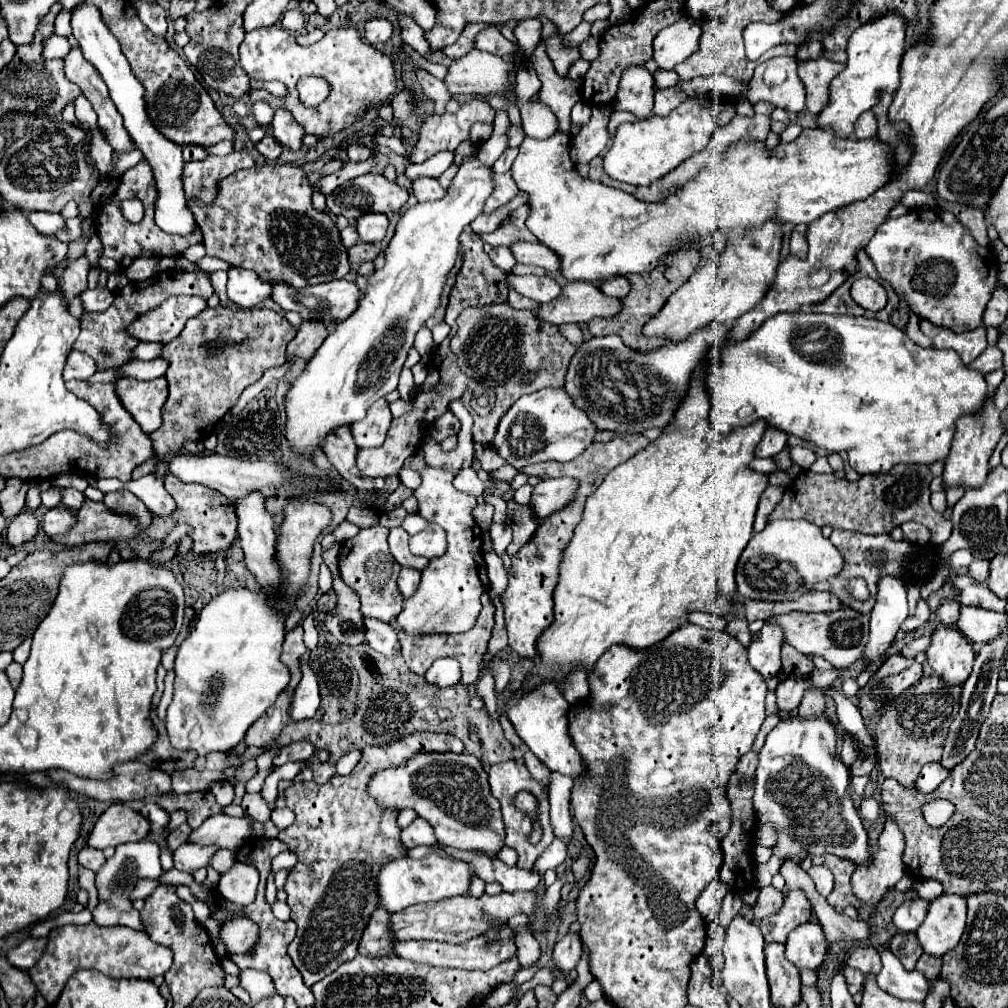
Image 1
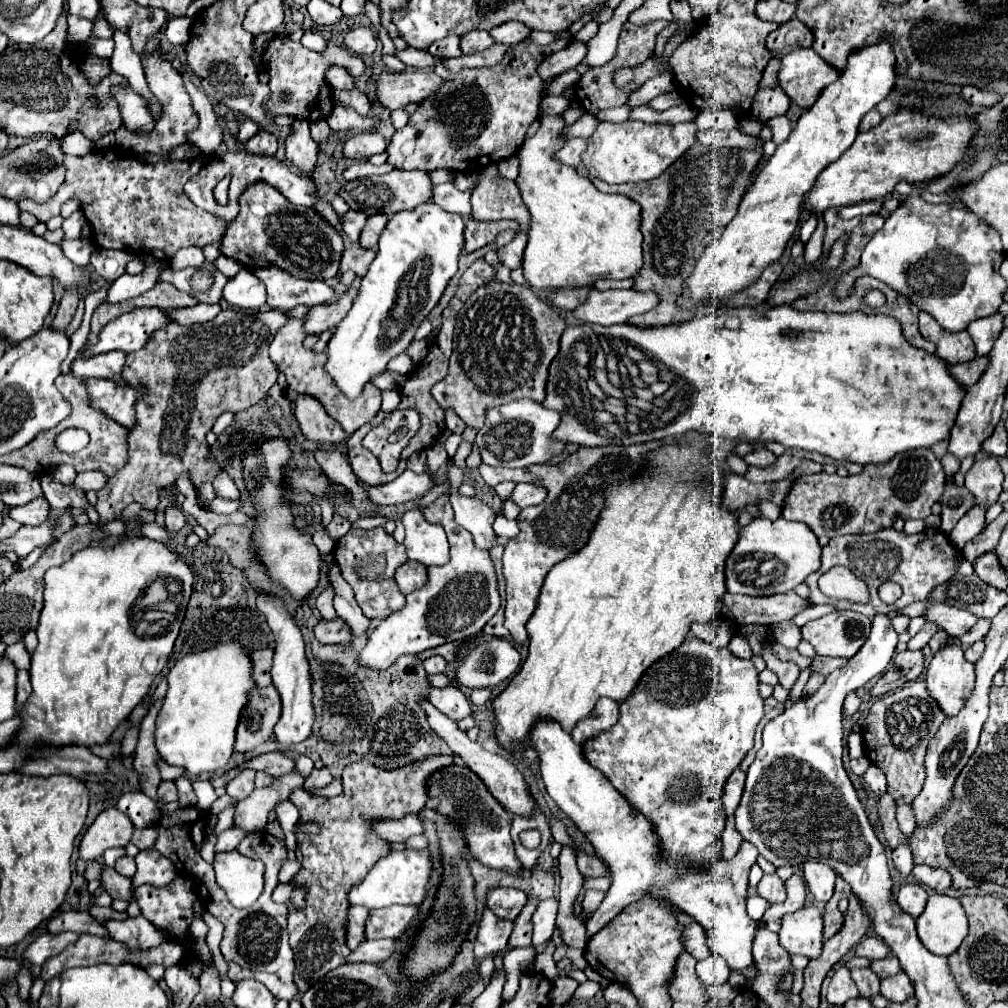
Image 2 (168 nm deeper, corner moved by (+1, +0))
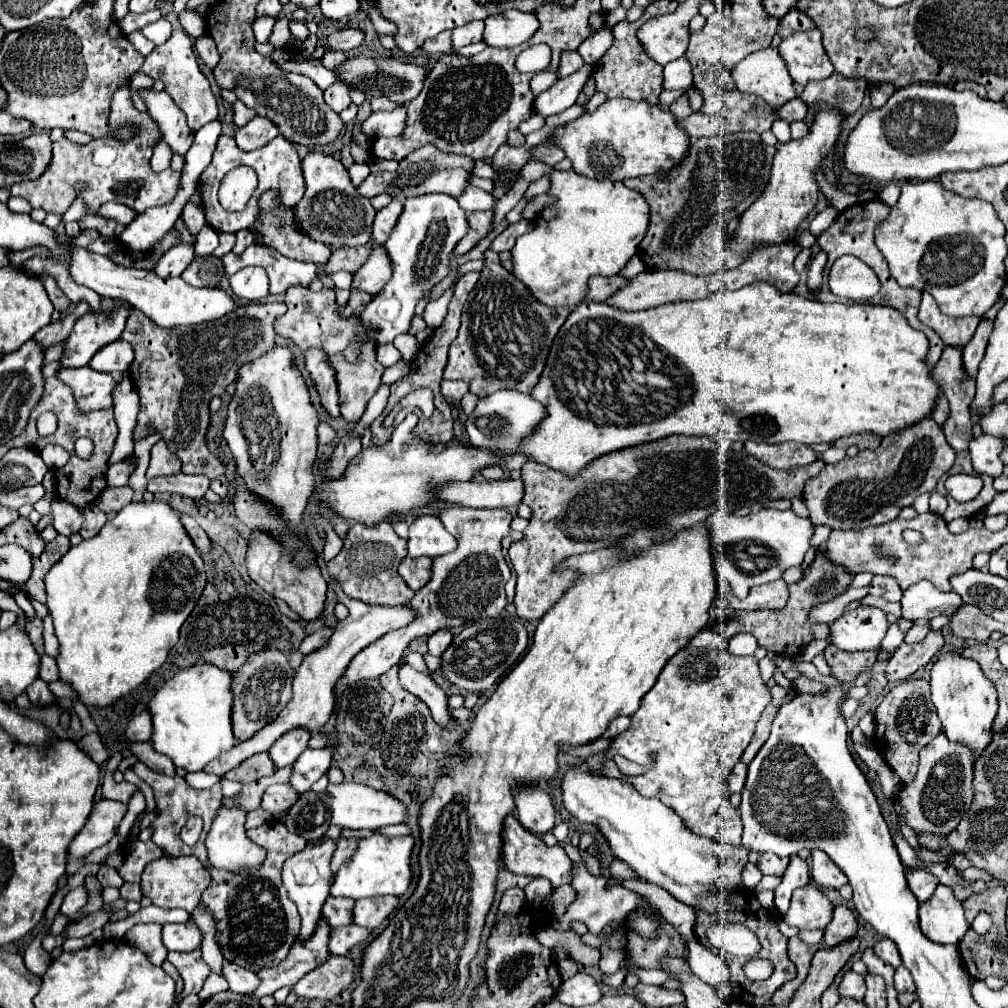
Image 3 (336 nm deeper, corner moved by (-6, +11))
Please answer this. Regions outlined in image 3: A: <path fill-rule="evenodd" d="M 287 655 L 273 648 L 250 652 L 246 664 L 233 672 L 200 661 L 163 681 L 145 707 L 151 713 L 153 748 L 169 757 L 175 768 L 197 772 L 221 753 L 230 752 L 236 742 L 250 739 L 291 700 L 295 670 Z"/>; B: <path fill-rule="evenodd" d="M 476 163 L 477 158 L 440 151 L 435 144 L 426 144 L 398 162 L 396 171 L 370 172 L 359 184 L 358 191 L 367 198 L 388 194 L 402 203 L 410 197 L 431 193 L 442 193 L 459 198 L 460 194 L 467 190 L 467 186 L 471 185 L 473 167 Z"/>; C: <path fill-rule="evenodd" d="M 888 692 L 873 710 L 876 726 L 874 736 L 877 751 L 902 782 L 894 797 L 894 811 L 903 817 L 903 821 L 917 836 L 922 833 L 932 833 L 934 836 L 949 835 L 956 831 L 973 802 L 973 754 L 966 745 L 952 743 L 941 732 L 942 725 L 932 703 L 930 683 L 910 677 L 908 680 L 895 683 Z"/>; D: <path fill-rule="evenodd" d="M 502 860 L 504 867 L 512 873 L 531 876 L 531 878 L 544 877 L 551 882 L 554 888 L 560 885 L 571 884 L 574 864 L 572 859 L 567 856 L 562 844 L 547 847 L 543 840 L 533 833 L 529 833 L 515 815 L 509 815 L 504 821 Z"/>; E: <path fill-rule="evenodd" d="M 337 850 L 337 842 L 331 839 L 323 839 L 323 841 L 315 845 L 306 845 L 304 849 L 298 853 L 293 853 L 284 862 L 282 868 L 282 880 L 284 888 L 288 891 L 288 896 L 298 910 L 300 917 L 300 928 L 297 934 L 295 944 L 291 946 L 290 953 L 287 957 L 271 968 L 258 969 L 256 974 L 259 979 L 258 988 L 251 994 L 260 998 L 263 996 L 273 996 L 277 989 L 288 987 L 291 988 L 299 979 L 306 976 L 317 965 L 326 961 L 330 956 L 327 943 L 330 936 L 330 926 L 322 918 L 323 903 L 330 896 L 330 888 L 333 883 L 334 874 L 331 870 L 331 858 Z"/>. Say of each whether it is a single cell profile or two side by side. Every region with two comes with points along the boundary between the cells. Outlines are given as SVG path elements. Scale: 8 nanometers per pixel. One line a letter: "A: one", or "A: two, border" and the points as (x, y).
A: two, border (231, 672), (230, 723), (231, 732), (236, 741)
B: one
C: two, border (940, 730), (919, 752), (917, 769), (912, 779), (902, 784)
D: one
E: two, border (322, 918), (318, 921), (314, 932), (307, 940), (297, 940)

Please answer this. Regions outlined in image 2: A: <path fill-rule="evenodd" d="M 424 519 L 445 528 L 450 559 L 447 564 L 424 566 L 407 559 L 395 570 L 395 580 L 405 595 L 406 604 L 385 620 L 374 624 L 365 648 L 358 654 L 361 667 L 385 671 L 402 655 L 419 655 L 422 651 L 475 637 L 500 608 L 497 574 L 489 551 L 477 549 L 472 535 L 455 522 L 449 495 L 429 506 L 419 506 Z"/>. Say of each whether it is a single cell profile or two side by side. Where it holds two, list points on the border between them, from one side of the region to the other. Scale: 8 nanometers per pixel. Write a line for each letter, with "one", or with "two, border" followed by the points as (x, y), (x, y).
A: two, border (426, 567), (425, 583), (405, 595)

